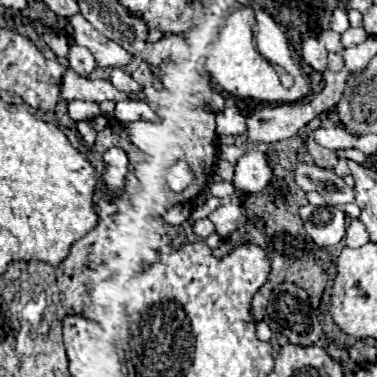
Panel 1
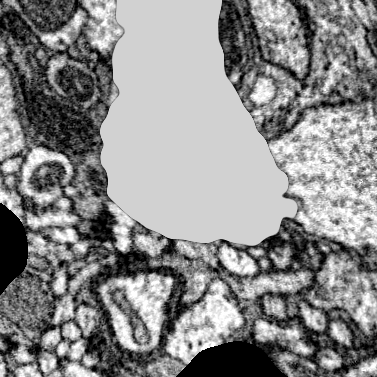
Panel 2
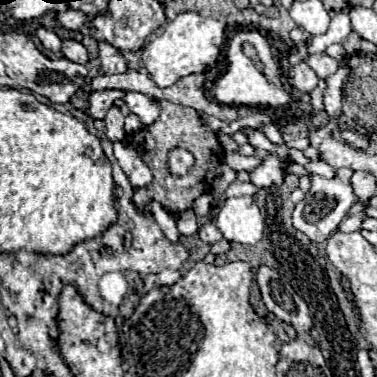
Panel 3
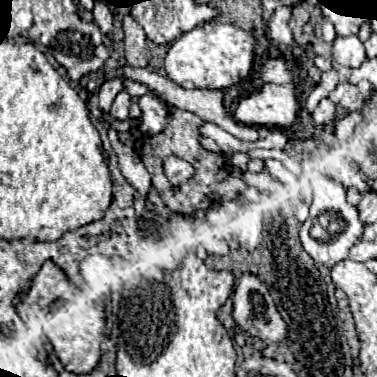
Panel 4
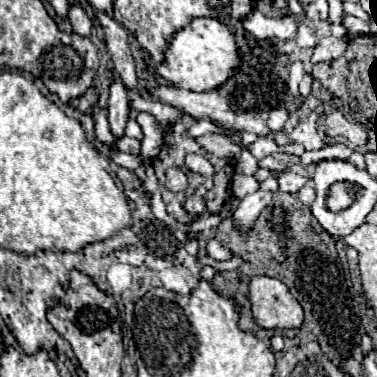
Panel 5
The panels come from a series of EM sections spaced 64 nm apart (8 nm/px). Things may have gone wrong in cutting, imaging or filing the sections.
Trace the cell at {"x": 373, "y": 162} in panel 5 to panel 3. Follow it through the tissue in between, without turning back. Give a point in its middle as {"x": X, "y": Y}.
{"x": 366, "y": 185}

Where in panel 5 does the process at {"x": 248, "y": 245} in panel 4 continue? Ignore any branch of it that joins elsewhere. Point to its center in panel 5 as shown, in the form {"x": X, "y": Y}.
{"x": 245, "y": 215}

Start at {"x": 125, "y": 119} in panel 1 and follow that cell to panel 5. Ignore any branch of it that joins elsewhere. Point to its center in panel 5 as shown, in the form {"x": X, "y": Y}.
{"x": 153, "y": 134}

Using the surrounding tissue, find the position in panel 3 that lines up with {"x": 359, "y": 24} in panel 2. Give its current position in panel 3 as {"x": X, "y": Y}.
{"x": 7, "y": 342}

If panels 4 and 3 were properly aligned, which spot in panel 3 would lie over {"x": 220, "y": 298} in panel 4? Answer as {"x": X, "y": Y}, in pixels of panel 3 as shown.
{"x": 241, "y": 289}

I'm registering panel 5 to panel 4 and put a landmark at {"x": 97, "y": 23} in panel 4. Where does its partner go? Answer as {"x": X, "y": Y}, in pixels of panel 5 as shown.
{"x": 79, "y": 37}

